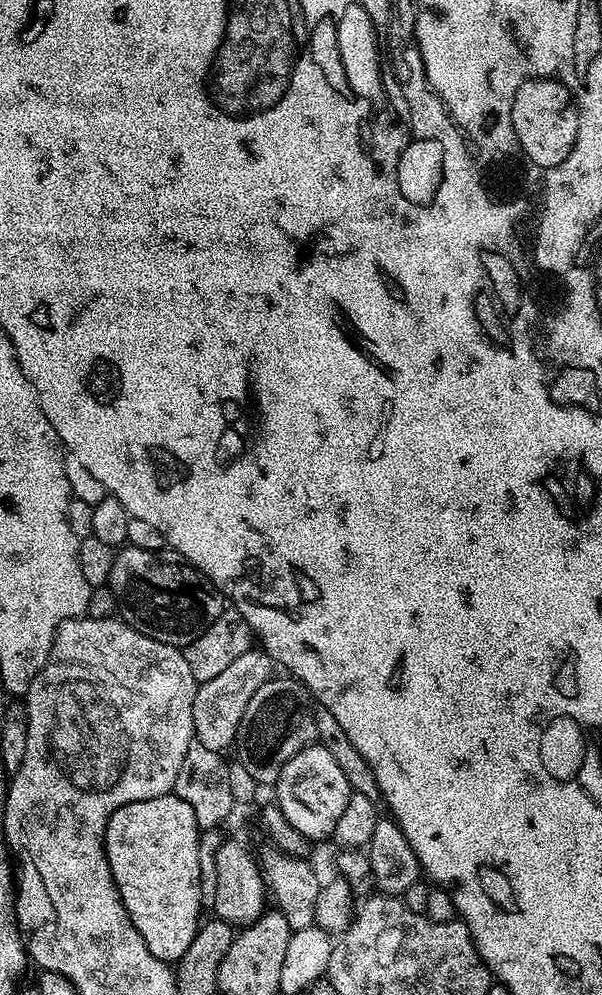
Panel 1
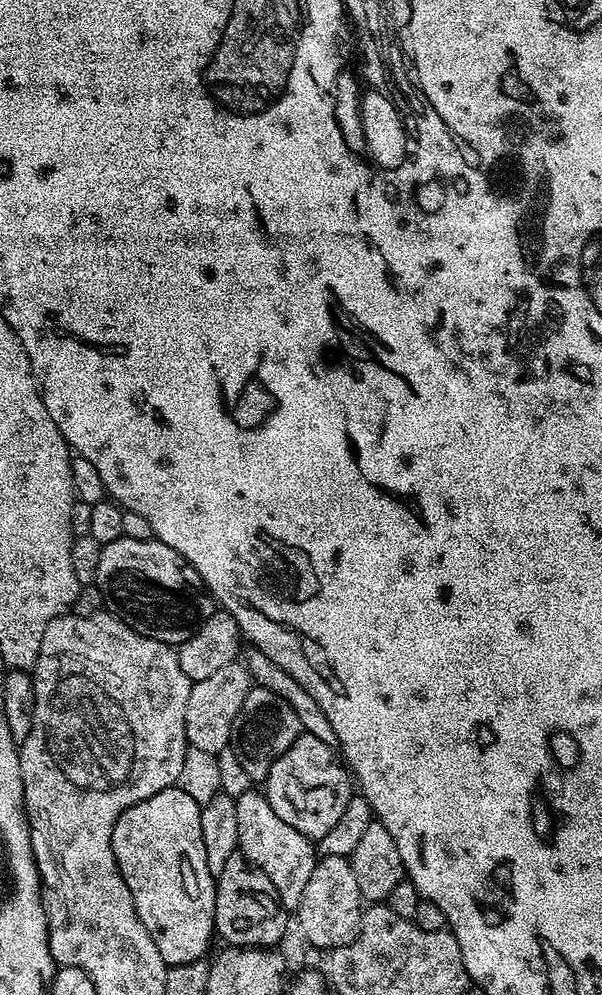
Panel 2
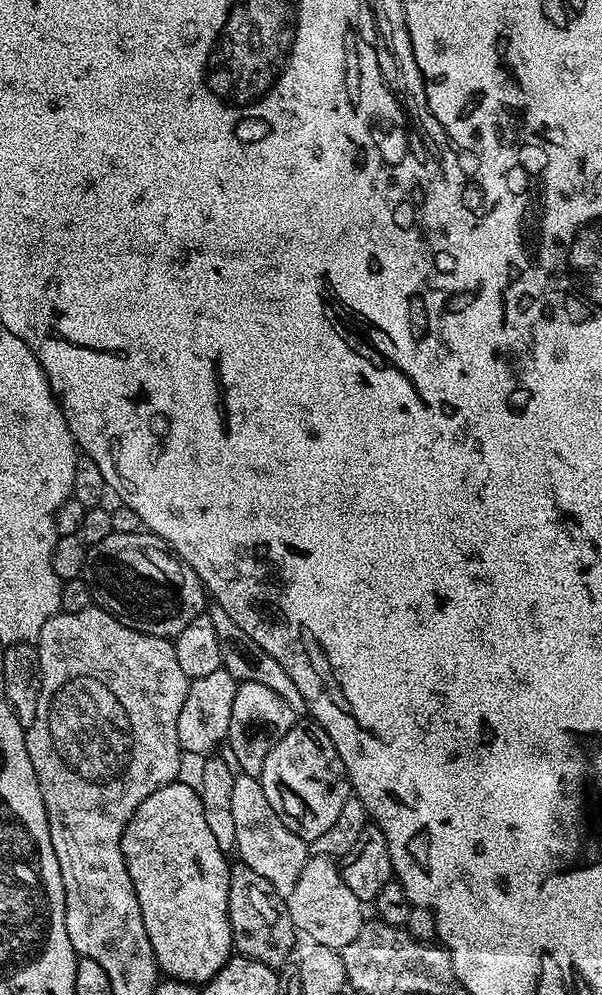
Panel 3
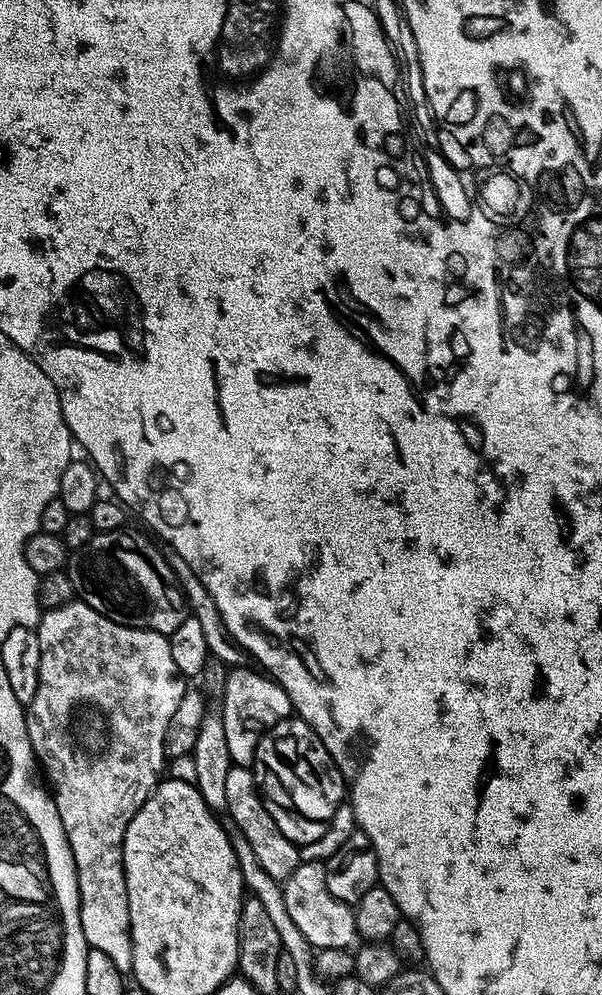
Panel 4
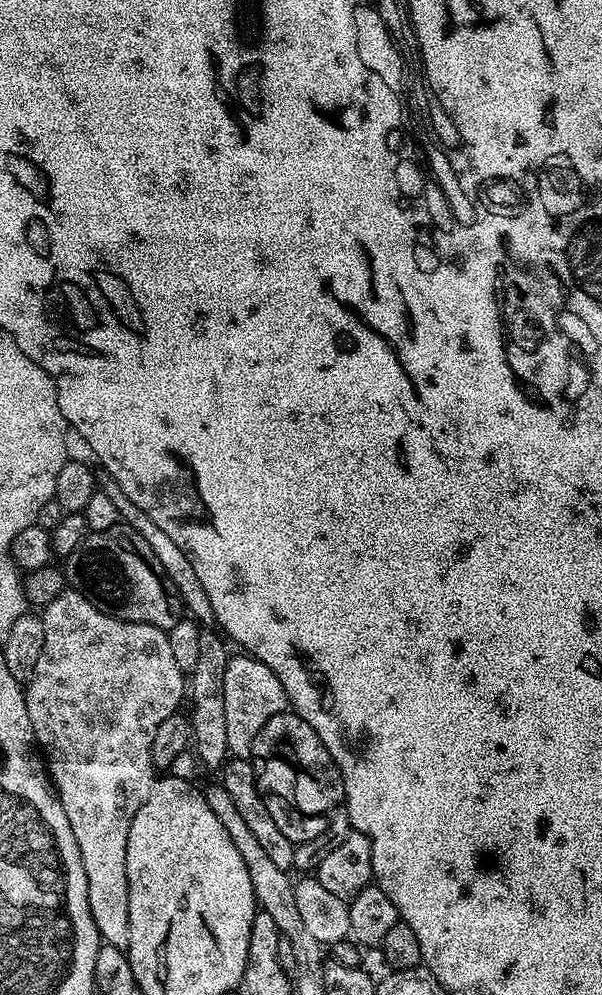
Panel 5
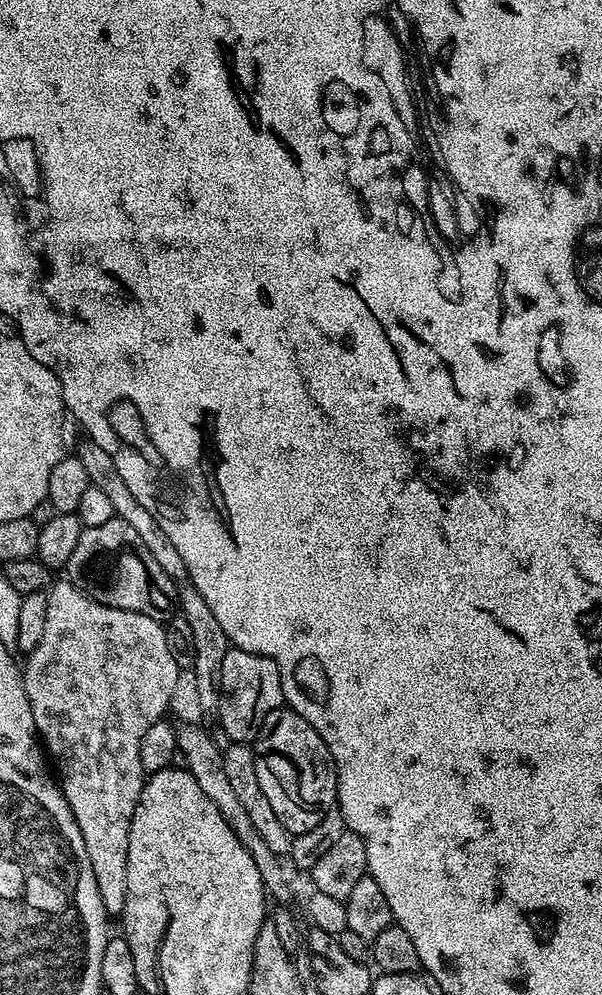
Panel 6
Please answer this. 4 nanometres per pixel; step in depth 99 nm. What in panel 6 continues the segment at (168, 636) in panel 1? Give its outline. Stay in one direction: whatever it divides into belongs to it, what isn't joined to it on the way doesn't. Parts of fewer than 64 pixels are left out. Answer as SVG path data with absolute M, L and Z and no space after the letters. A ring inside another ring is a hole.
M119 518L102 526L85 528L66 569L67 583L82 589L90 598L118 610L146 614L167 622L177 615L180 588L177 581L158 566L154 554L146 550L146 542L130 527L130 522Z

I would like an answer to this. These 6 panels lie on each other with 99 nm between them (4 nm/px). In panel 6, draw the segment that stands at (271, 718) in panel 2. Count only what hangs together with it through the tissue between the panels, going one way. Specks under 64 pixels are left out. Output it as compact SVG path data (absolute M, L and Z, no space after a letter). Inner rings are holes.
M235 646L229 647L226 658L222 658L220 675L220 728L237 744L255 741L262 722L270 710L284 704L284 691L280 681L280 667L270 658L247 652Z

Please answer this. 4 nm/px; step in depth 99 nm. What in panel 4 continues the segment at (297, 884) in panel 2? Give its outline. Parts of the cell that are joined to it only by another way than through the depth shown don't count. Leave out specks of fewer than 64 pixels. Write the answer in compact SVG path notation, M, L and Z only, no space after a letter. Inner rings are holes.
M233 766L226 774L226 794L224 808L230 819L236 823L235 831L254 850L254 858L262 866L262 870L277 882L287 880L301 864L300 849L282 830L278 830L272 809L262 799L253 769L248 766Z

